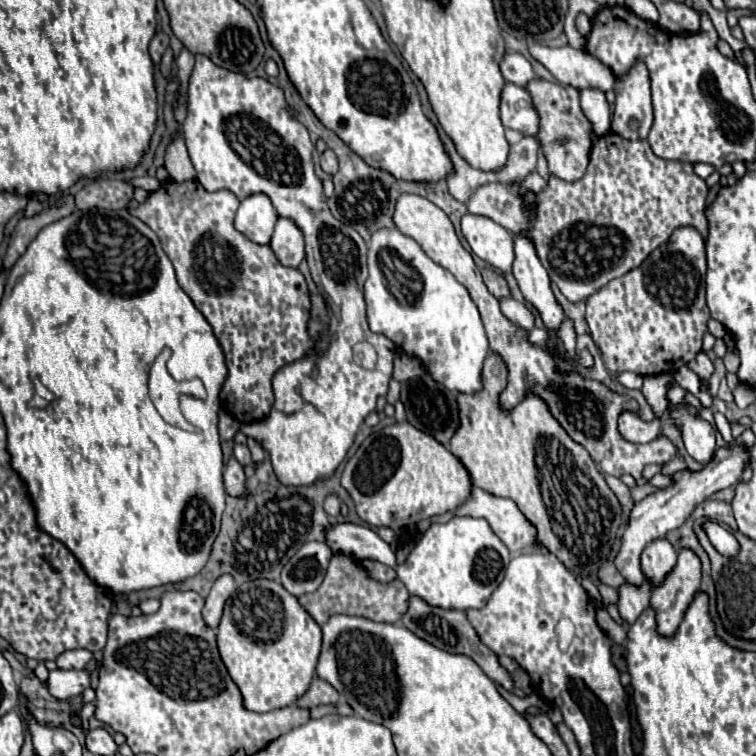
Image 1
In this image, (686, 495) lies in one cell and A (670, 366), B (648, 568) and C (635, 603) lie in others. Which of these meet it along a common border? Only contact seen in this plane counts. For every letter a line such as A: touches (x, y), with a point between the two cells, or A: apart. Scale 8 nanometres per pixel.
A: apart
B: touches (642, 551)
C: touches (633, 584)

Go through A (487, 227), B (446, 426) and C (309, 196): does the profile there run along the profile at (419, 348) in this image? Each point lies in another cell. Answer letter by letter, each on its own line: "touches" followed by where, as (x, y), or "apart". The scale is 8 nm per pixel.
A: apart
B: touches (440, 382)
C: touches (365, 303)

